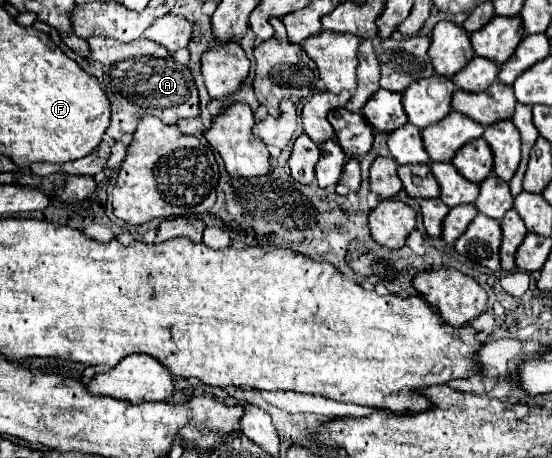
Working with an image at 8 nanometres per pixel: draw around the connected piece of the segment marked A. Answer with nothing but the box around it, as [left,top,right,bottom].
[81,36,201,146]

